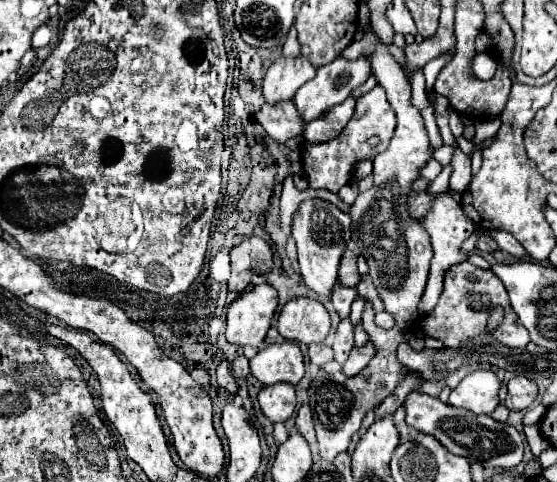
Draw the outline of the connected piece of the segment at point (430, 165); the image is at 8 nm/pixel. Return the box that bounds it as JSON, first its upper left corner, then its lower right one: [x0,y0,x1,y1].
[419,159,441,181]

